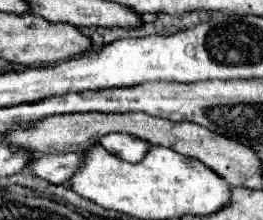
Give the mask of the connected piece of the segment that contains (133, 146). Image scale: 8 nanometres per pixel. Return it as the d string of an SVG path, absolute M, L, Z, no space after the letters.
M118 133L104 135L100 139L100 145L108 153L112 153L112 155L124 159L124 161L130 161L130 163L138 163L150 147L150 143L146 143L142 139L136 139L136 137L130 137L130 135L118 135Z

